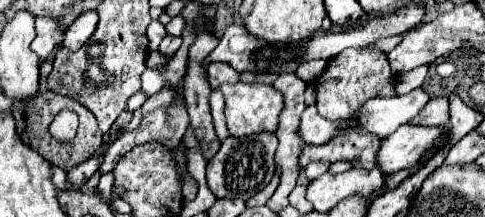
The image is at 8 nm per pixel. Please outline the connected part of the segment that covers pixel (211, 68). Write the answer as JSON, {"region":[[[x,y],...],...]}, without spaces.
{"region":[[[209,62],[207,72],[209,72],[209,84],[213,90],[219,90],[221,84],[239,82],[239,72],[227,62]]]}

